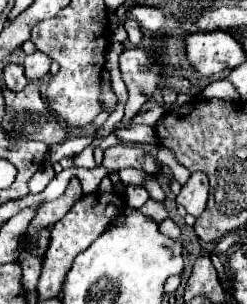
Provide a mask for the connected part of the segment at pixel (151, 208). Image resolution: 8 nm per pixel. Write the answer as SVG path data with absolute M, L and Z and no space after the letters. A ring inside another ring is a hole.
M146 201L142 207L140 207L140 211L144 213L144 215L148 215L150 219L154 219L154 221L162 221L162 219L168 219L168 211L164 209L164 205L162 203L158 203L158 201Z

